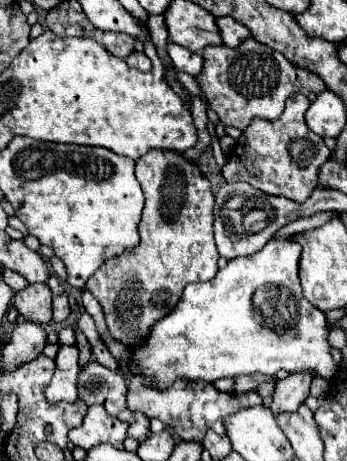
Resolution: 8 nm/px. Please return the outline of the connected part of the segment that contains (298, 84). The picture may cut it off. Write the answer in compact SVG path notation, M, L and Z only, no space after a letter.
M247 38L237 48L227 46L207 46L203 50L203 70L195 76L207 106L215 110L219 122L225 126L235 126L245 130L253 118L275 120L283 112L283 104L291 94L309 94L323 92L325 84L309 70L297 68L287 62L283 54L271 50L269 46Z

